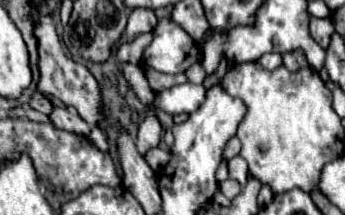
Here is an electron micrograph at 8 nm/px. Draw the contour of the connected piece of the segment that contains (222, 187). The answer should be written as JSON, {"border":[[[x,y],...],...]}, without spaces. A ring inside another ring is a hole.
{"border":[[[227,179],[227,181],[221,181],[221,183],[219,183],[219,191],[221,191],[227,199],[233,199],[233,197],[237,197],[237,195],[241,193],[241,185],[239,185],[237,181],[233,181],[233,179]]]}

